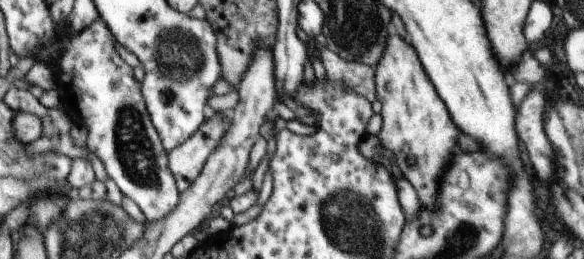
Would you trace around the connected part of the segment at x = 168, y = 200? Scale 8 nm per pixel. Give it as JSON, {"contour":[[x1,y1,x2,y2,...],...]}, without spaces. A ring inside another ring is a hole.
{"contour":[[99,17,86,29,77,35,71,35,67,43,59,47,59,69,61,77,69,93,75,95,78,113,73,113,72,120,76,125,83,125,88,129,87,149,96,155,104,165,108,176,119,185,124,196,133,199,147,217,147,222,155,223,168,218,180,204,180,189,177,187,176,176,169,167,169,155,163,147,163,141,149,115,145,97,143,97,142,83,135,81,133,67,125,63,115,51,116,37,107,28,107,23]]}

